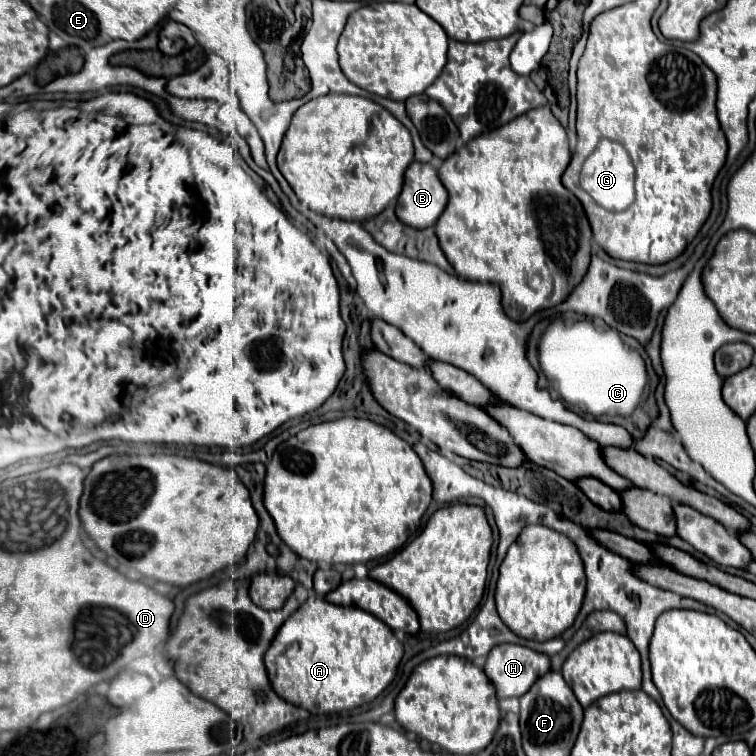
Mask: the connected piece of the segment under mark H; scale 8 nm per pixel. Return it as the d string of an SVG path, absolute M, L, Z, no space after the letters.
M510 643L494 647L484 663L484 673L492 681L498 699L522 697L546 671L550 671L548 655Z

